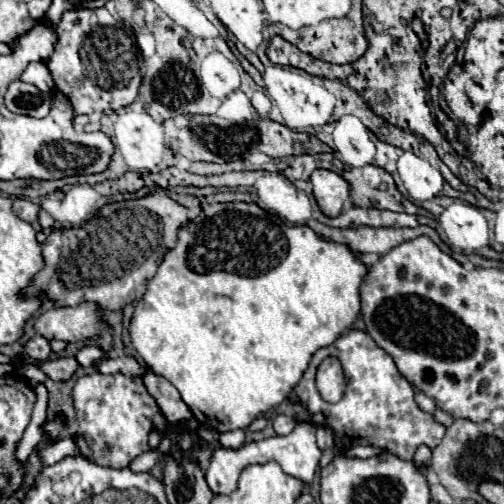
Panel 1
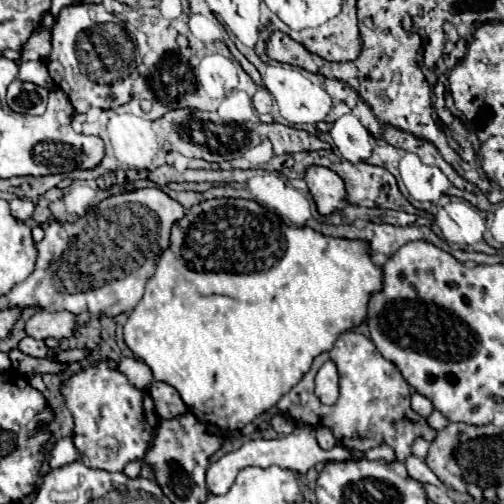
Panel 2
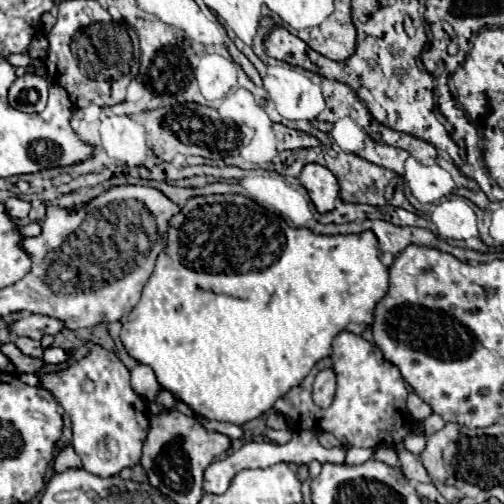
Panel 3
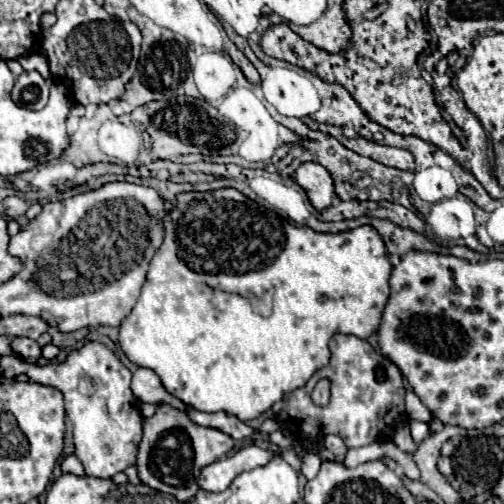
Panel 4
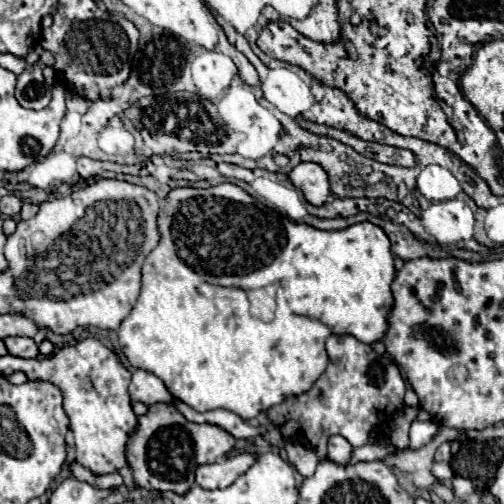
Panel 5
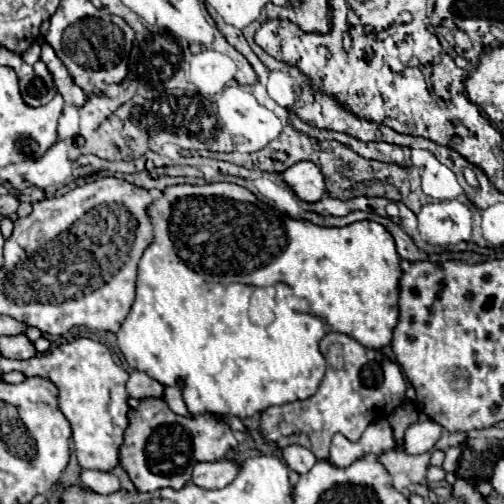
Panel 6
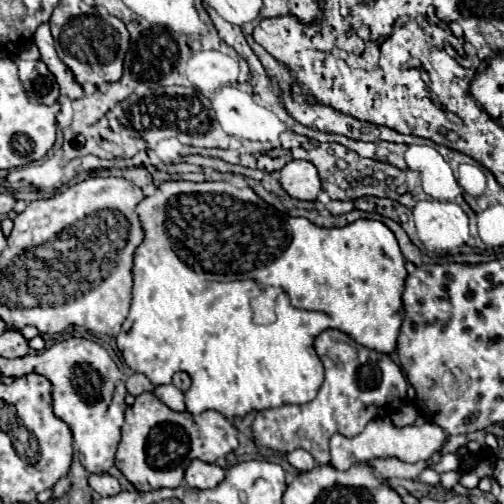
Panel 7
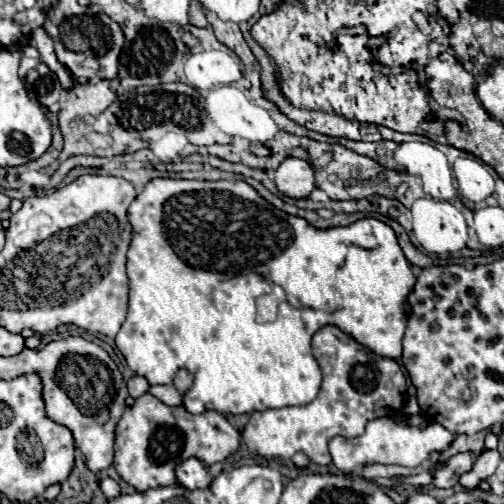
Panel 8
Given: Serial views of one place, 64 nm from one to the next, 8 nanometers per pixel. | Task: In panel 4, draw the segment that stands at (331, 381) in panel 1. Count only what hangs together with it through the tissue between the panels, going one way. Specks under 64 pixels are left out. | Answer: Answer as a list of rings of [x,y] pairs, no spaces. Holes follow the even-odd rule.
[[[320,380],[320,382],[316,384],[316,388],[314,388],[314,392],[312,392],[312,400],[314,400],[314,404],[318,404],[318,406],[328,404],[328,400],[330,400],[330,382],[328,382],[328,380]]]

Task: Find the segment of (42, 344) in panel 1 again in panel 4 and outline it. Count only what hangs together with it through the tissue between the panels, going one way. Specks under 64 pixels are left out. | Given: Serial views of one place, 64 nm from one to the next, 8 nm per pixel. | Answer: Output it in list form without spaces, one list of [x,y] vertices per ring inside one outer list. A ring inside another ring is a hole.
[[[14,338],[14,340],[10,342],[10,346],[12,346],[12,350],[14,350],[18,356],[22,356],[22,358],[26,358],[26,360],[38,360],[38,358],[40,358],[40,346],[38,346],[38,342],[32,340],[32,338]]]

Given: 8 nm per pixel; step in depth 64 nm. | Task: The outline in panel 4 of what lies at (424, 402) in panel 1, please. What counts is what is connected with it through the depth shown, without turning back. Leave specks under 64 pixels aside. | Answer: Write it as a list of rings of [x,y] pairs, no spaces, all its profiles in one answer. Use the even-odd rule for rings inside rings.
[[[412,390],[406,392],[406,412],[410,414],[412,420],[422,420],[422,422],[430,422],[432,420],[430,410],[420,402],[420,398]]]

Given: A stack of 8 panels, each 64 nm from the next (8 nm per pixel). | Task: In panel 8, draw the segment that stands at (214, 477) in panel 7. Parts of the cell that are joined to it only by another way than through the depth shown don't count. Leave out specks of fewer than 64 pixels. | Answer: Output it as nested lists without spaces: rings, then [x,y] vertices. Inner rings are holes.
[[[188,458],[176,466],[176,480],[180,486],[188,490],[196,490],[196,488],[206,488],[212,478],[208,474],[208,468],[202,466],[200,460]]]

